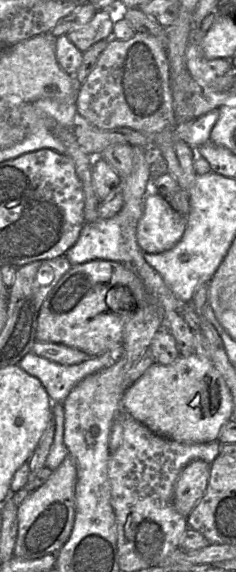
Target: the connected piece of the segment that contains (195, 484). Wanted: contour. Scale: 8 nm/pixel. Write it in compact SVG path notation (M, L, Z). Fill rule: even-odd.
M203 460L187 464L175 483L173 505L177 512L188 517L204 496L210 477L211 465Z

